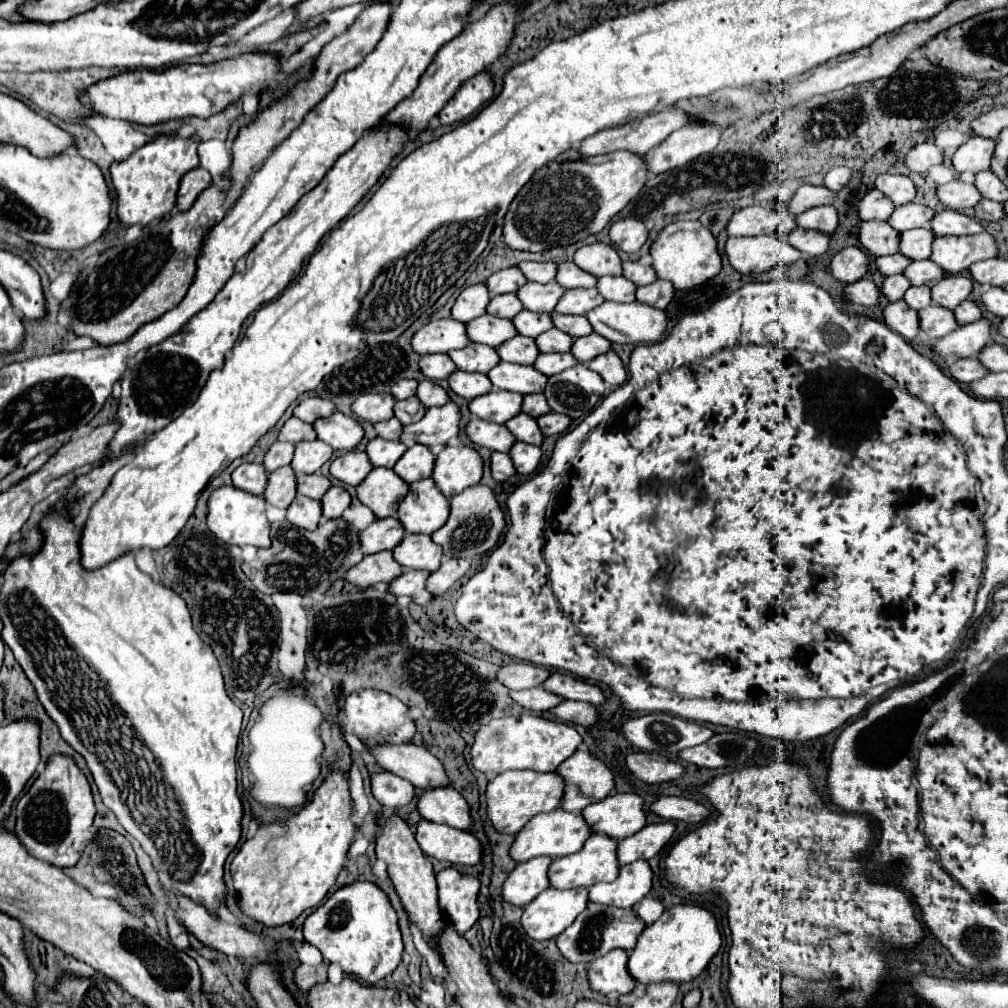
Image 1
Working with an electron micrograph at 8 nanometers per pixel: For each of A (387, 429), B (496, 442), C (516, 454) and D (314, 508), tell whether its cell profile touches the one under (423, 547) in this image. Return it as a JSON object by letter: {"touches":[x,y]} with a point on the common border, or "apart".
{"A":"apart","B":"apart","C":"apart","D":"apart"}

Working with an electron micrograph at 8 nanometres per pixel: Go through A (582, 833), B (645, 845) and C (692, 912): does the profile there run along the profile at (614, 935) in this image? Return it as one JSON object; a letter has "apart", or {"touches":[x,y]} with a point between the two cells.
{"A":"apart","B":"apart","C":{"touches":[639,936]}}

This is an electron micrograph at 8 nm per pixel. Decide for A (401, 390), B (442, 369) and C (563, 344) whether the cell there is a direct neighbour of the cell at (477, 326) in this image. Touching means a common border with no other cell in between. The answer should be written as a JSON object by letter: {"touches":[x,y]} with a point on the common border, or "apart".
{"A":"apart","B":"apart","C":"apart"}

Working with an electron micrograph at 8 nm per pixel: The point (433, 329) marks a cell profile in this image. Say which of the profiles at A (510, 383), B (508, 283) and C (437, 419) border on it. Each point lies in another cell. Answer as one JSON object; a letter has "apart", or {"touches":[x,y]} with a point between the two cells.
{"A":"apart","B":"apart","C":"apart"}

